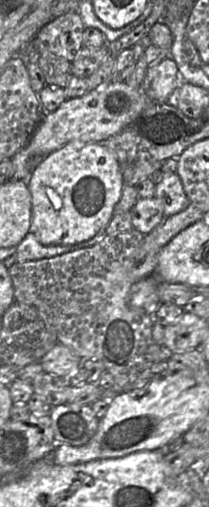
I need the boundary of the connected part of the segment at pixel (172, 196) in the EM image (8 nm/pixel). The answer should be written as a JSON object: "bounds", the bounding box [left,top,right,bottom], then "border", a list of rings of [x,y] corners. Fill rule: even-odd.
{"bounds":[155,172,190,216],"border":[[[176,172],[163,173],[161,181],[155,185],[155,197],[162,202],[164,216],[171,216],[185,210],[190,201]]]}

